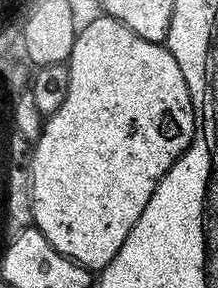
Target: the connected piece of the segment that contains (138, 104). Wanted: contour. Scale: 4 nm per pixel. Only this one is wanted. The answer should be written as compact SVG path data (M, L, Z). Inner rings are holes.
M100 16L93 18L89 23L82 25L77 31L77 39L73 45L73 50L69 53L69 83L67 84L67 100L59 107L59 112L48 115L44 119L41 127L41 135L36 138L34 150L31 150L31 161L27 167L31 175L31 193L33 195L33 226L47 236L47 240L63 256L75 260L79 265L86 266L91 272L104 270L111 260L123 248L123 240L135 228L135 220L143 216L143 208L147 208L147 200L155 192L159 180L169 169L181 158L181 153L191 144L193 133L197 125L193 119L193 101L187 88L187 80L183 80L183 72L175 60L175 56L170 52L168 45L151 40L143 40L131 28L127 28L117 18Z

